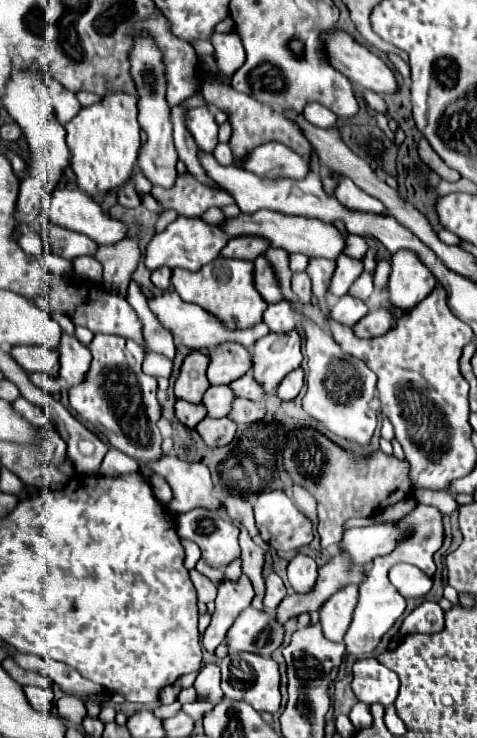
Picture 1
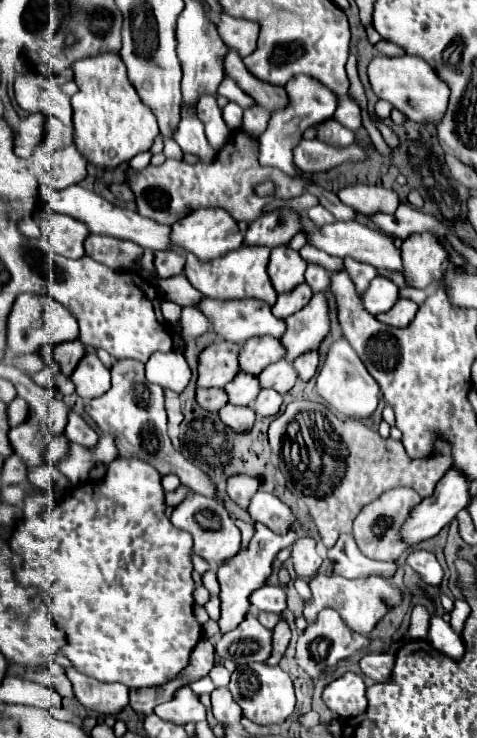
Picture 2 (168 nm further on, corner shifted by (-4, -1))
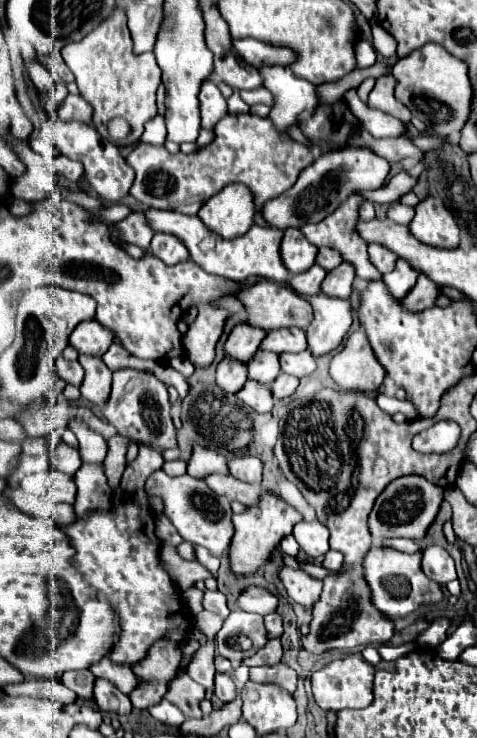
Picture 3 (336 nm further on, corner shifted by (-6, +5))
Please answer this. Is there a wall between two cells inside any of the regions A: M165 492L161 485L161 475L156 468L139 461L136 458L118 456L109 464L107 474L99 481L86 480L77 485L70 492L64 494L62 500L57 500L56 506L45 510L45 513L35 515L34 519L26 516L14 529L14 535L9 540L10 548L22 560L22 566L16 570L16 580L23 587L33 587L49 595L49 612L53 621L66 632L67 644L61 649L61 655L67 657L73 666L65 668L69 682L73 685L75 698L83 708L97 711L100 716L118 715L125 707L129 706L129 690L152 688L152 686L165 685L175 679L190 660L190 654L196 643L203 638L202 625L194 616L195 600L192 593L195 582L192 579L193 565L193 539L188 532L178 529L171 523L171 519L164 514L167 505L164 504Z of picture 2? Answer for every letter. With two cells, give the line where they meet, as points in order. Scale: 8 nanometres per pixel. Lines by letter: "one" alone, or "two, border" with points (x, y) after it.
A: two, border (73, 665), (77, 670), (93, 678), (107, 682), (120, 682), (129, 689)

